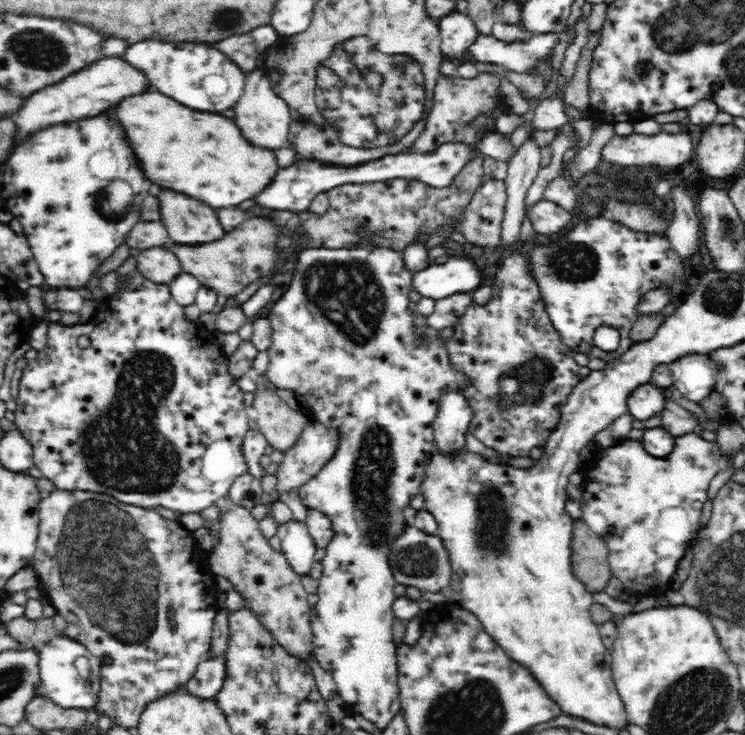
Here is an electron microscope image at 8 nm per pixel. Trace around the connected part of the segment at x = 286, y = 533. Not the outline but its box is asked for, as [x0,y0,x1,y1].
[275,519,316,575]

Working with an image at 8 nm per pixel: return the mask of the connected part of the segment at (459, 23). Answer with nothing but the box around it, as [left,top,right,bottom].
[437,10,477,59]

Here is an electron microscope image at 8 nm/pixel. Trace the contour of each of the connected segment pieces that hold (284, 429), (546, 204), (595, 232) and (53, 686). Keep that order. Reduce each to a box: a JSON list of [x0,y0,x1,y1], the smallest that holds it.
[[248,373,309,452],[525,199,572,236],[530,216,684,361],[38,636,102,709]]

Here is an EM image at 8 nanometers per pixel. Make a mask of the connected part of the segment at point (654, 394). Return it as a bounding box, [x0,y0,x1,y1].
[628,384,668,421]

